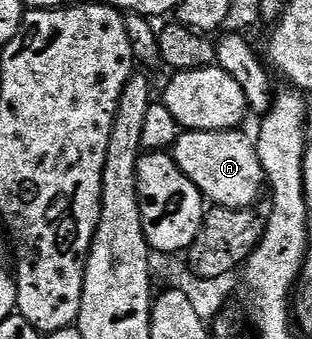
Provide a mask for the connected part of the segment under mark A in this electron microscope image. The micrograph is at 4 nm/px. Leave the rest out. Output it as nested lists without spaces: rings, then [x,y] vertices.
[[[185,130],[176,139],[175,147],[171,148],[170,154],[177,165],[194,181],[194,185],[200,190],[201,195],[209,204],[225,207],[226,209],[238,209],[247,211],[255,208],[260,199],[260,190],[265,190],[266,180],[262,161],[258,161],[256,145],[251,134],[243,135],[243,130],[234,131],[190,131]]]

